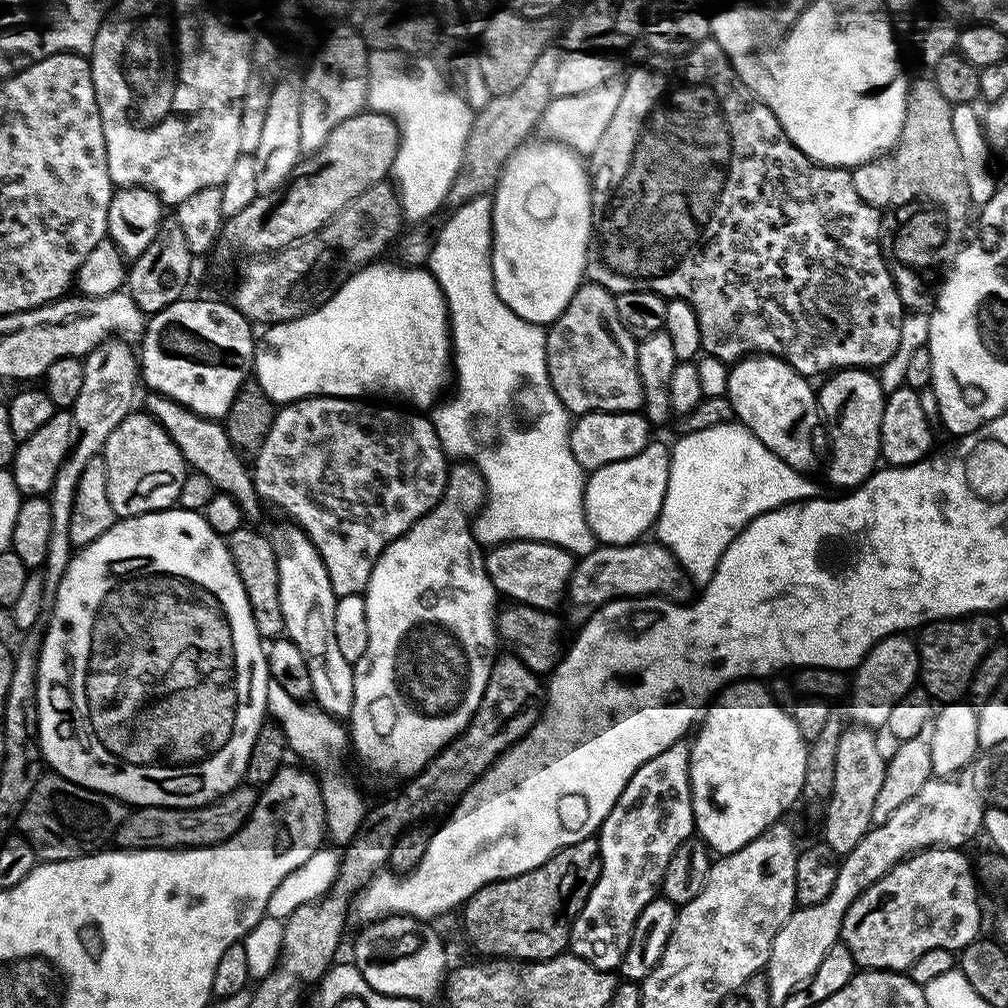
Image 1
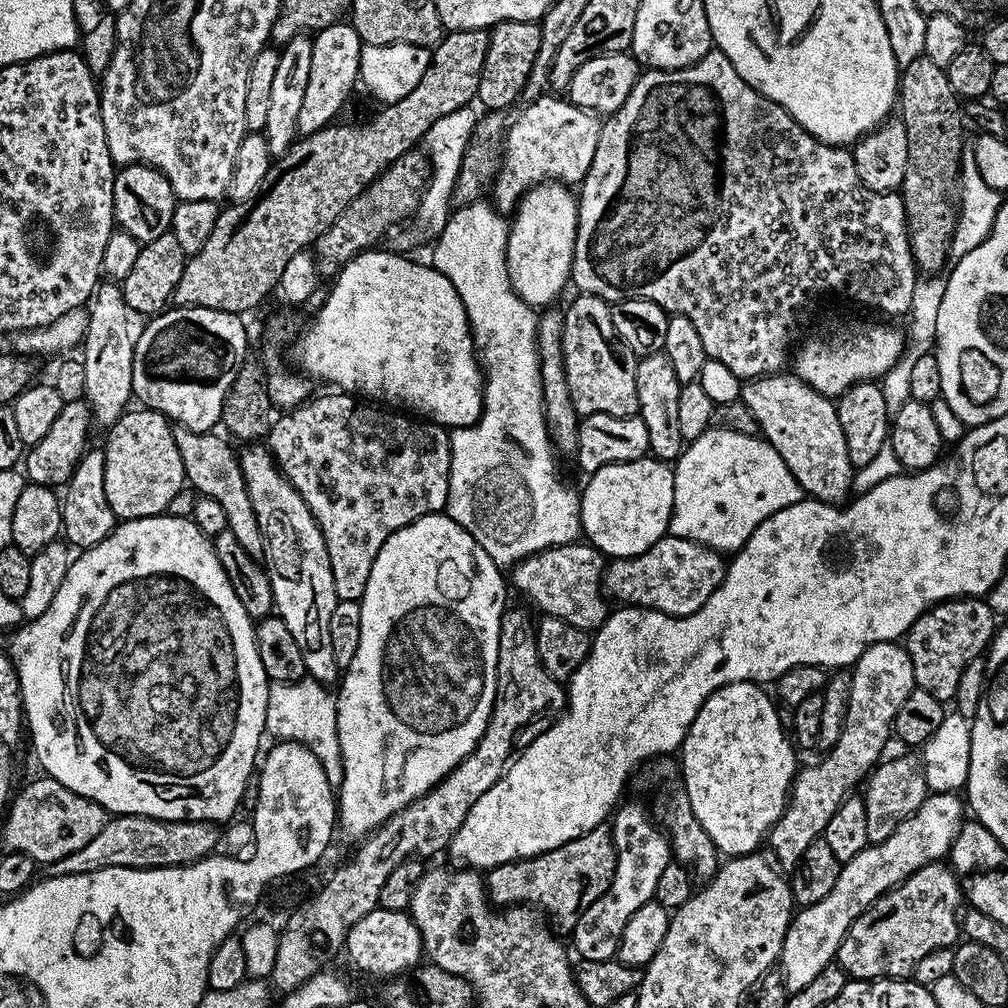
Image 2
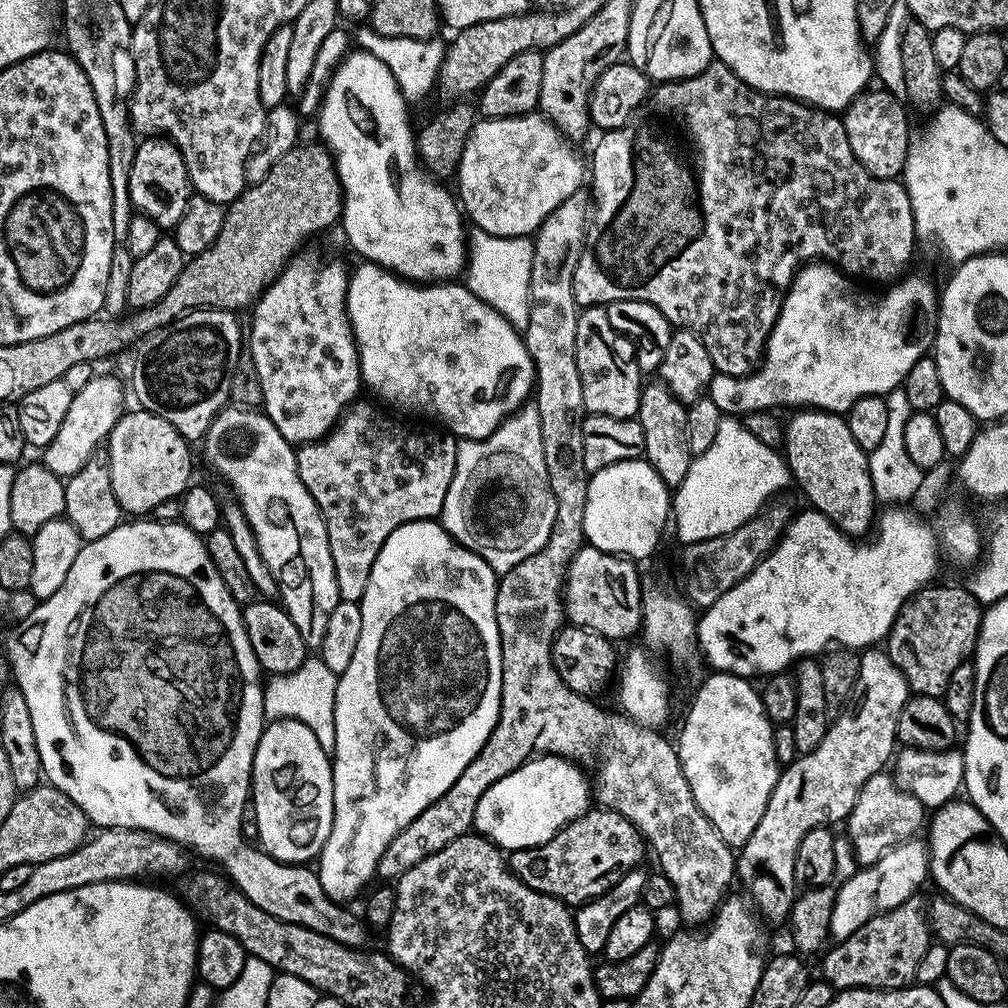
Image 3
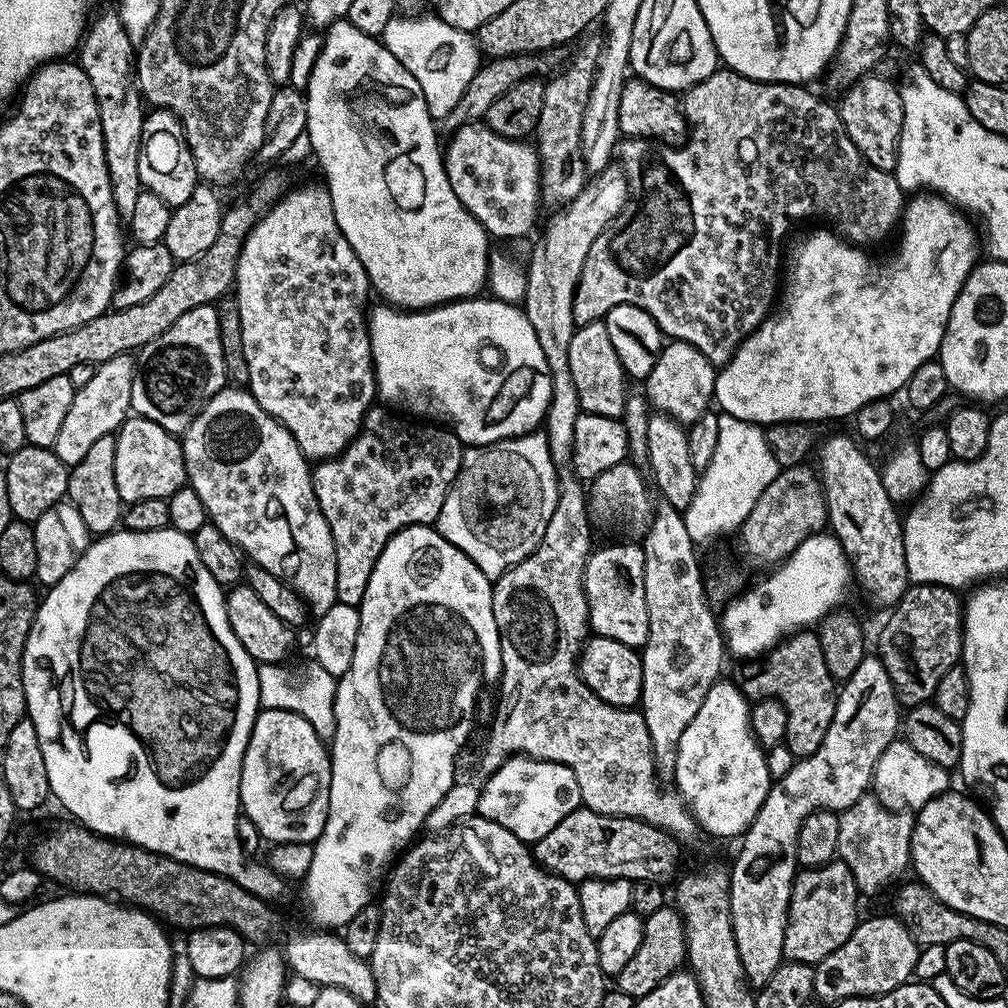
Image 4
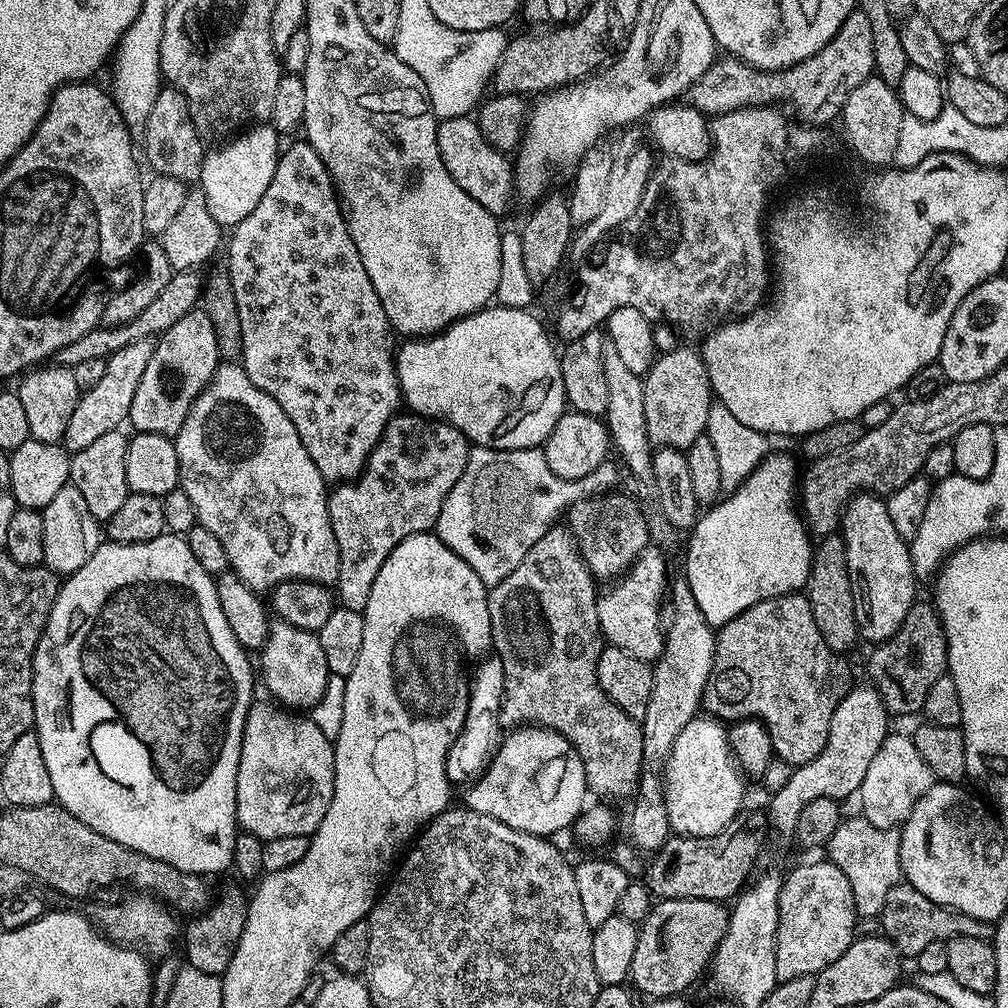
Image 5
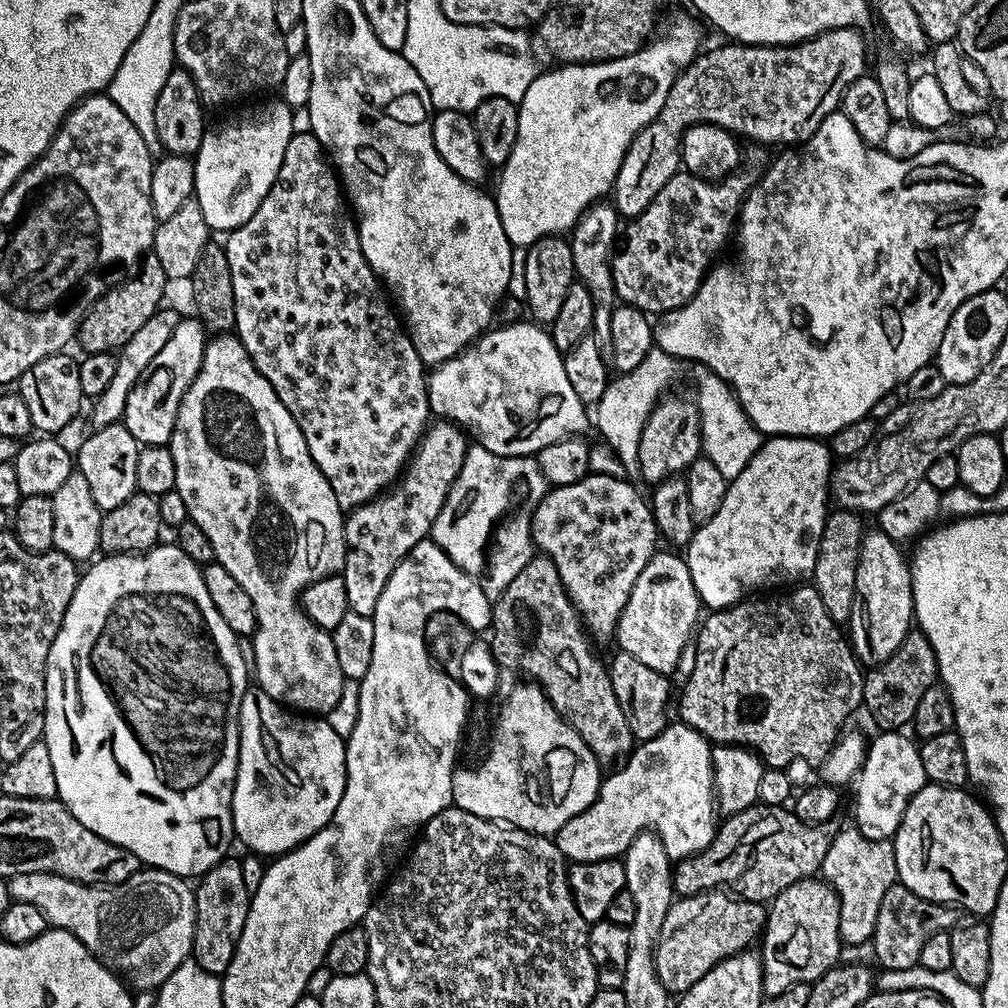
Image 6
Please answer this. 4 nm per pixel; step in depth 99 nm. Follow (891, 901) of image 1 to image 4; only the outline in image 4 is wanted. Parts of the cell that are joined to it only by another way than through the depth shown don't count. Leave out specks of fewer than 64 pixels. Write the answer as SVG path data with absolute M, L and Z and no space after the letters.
M895 915L872 916L869 920L861 919L850 934L850 938L846 938L846 942L842 942L842 946L838 946L838 950L834 950L834 954L826 954L826 958L822 958L822 962L814 965L816 970L814 974L815 999L821 1000L828 1006L835 1006L839 1000L845 1000L851 996L886 994L913 979L920 950L921 945L916 943L910 930L906 930L906 926L902 921L896 919Z

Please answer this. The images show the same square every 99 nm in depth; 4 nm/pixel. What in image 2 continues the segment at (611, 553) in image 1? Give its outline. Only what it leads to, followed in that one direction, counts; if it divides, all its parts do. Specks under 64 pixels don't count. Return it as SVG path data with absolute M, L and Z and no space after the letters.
M667 534L654 542L645 553L636 557L613 559L606 568L606 592L613 601L620 600L616 602L623 602L628 606L653 608L665 612L667 616L689 616L706 602L706 598L710 598L710 594L714 594L714 590L718 590L724 580L725 567L725 557L717 549L708 548L681 536Z

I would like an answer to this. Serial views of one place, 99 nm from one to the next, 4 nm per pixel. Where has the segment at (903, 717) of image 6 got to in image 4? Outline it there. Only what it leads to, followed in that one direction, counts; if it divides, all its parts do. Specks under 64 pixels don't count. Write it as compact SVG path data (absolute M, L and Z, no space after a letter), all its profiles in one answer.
M912 584L904 592L904 597L900 599L899 604L895 605L887 613L888 625L880 632L880 637L876 640L876 648L874 648L875 655L879 656L882 666L886 666L886 674L890 674L890 682L896 691L896 698L904 706L915 706L918 704L929 703L935 697L938 690L938 681L941 680L946 674L946 670L957 667L961 663L964 655L964 605L965 601L960 600L961 593L955 588L947 588L941 584Z

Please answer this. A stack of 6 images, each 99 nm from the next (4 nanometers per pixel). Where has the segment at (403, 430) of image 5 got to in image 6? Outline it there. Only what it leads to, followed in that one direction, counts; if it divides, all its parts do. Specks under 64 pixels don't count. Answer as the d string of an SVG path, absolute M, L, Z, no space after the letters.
M443 418L429 423L424 430L424 436L416 446L416 451L405 464L400 479L375 500L359 504L345 515L346 558L342 575L346 582L346 602L349 612L372 616L378 606L378 598L382 598L382 590L386 590L386 582L390 582L390 574L394 574L398 562L402 562L402 558L406 558L406 554L410 554L414 546L429 539L434 522L444 505L444 499L450 494L462 470L462 462L466 458L469 447L469 437L465 435L459 424L451 423Z

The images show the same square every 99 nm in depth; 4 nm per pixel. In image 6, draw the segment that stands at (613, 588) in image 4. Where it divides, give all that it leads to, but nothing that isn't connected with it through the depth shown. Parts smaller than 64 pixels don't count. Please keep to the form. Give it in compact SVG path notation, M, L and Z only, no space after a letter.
M658 550L650 562L646 562L646 570L638 574L638 582L634 582L630 598L618 618L614 637L615 643L620 643L619 651L634 654L634 658L650 666L650 670L665 674L672 674L679 666L684 647L687 644L689 647L702 616L700 595L694 590L687 559L672 552Z

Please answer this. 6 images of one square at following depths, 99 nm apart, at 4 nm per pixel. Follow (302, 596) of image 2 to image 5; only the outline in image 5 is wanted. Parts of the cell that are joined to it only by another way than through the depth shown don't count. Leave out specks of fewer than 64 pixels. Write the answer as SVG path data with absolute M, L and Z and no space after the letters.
M221 362L217 364L212 381L202 390L190 414L186 414L186 422L182 422L182 430L175 436L174 443L180 463L179 487L184 488L187 496L193 500L198 523L206 526L206 530L211 530L222 542L222 547L226 549L228 555L231 571L240 575L251 588L255 588L261 594L275 588L283 580L313 580L319 584L335 585L340 559L338 558L338 542L334 538L334 530L328 517L328 492L324 476L318 470L318 466L314 466L306 446L302 446L302 438L298 438L298 430L294 430L294 422L286 418L282 406L278 406L278 402L274 402L270 394L258 390L258 386L250 382L243 363Z

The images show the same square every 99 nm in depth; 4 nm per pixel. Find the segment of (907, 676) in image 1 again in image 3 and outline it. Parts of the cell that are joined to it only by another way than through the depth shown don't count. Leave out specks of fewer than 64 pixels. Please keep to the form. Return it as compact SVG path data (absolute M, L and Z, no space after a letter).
M883 647L865 648L859 653L859 657L860 673L848 707L829 723L826 738L818 742L813 752L797 755L793 763L781 771L770 794L770 802L766 802L762 822L754 826L754 834L750 834L750 838L736 856L739 883L744 883L743 891L769 925L780 924L783 920L785 923L792 915L792 905L796 903L798 895L798 885L794 878L794 854L798 854L798 842L802 842L802 838L810 830L836 826L839 820L840 823L847 821L862 786L866 786L866 778L885 771L887 764L884 763L887 760L889 763L897 751L898 714L902 714L902 706L910 695L908 682Z

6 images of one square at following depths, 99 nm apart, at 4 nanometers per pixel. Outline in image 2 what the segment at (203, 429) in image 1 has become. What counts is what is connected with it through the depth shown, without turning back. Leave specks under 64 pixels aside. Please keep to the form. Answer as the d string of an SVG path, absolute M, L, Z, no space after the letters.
M179 426L173 427L174 442L178 446L178 454L182 454L182 466L184 467L184 479L199 495L209 496L217 500L222 506L222 511L226 513L226 522L228 523L228 531L234 534L234 538L238 538L246 549L246 554L250 554L250 558L255 560L264 560L264 535L262 534L262 526L258 526L258 514L254 510L254 502L250 502L250 490L248 483L244 477L244 469L242 467L241 457L236 457L236 452L223 440L222 437L216 436L215 431L211 432L195 432L189 428Z

